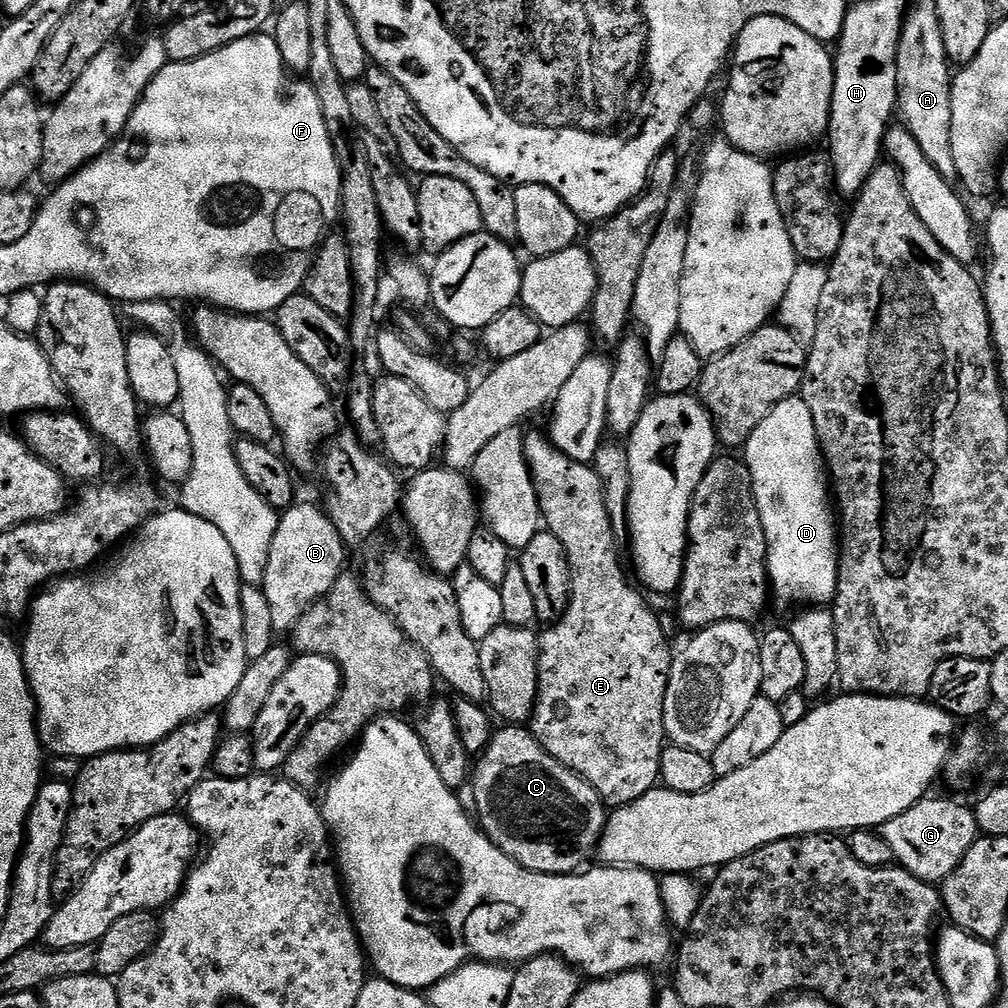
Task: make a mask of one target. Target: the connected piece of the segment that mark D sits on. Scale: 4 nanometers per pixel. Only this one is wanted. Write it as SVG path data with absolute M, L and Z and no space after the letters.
M797 394L778 402L762 426L750 434L742 449L742 459L752 475L752 489L762 518L768 547L768 579L771 591L784 604L796 606L824 606L836 598L836 570L838 567L838 540L834 535L834 516L828 513L830 484L826 479L826 465L820 454L814 418L804 397Z

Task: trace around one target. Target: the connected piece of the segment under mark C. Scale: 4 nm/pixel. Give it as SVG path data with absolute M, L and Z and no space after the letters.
M497 727L495 731L493 731L492 740L486 746L486 750L481 752L475 761L474 771L470 776L470 786L474 790L474 802L476 803L475 815L478 817L478 823L482 831L492 839L494 846L498 846L498 850L502 850L507 856L514 858L514 862L518 862L526 870L534 870L542 874L550 874L551 876L571 876L581 871L581 869L589 863L587 860L590 859L591 856L593 859L600 842L600 836L604 833L604 827L608 824L610 812L604 800L598 794L598 790L594 790L594 786L590 786L590 782L586 782L580 776L575 776L570 769L566 766L562 766L562 762L558 762L554 759L553 756L536 741L535 736L532 735L527 727L500 727Z

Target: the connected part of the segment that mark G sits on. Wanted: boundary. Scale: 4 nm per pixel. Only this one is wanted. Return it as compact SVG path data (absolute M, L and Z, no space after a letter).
M925 798L918 801L910 810L890 818L880 825L878 831L896 855L896 864L905 868L914 878L928 884L939 885L966 858L970 846L981 835L976 821L976 813L971 807L959 804L956 800L932 800Z

